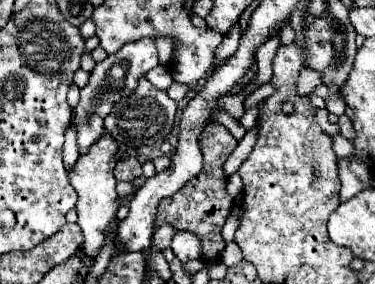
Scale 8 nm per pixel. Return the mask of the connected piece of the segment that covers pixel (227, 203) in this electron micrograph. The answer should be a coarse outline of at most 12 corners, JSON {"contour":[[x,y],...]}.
{"contour":[[222,124],[202,132],[203,166],[160,202],[156,228],[196,234],[220,258],[234,200],[224,162],[238,144]]}

